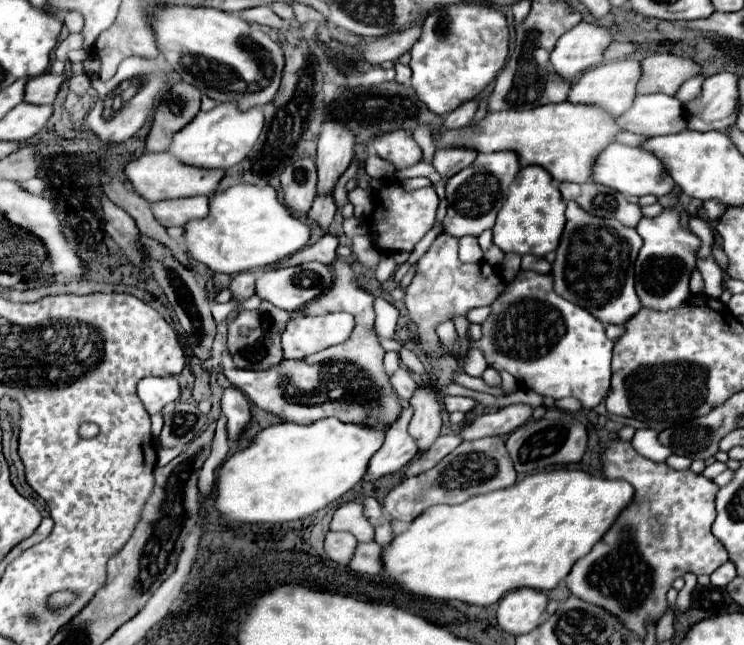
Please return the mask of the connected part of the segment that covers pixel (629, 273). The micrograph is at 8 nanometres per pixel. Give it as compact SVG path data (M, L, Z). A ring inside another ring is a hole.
M568 203L566 229L564 229L560 245L556 249L556 261L552 263L554 291L560 297L584 307L586 311L590 311L604 325L608 325L608 323L618 323L618 325L626 323L642 307L640 299L634 291L634 261L636 261L636 255L638 255L640 247L642 247L642 239L636 233L636 229L624 227L616 219L600 219L600 217L588 215L576 203Z

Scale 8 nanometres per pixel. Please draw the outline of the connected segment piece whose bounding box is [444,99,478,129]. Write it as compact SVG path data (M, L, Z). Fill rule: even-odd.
M466 101L464 105L460 105L456 111L452 111L448 117L446 117L446 123L444 127L446 129L460 129L460 127L466 127L470 125L470 121L474 119L474 113L478 109L478 101Z

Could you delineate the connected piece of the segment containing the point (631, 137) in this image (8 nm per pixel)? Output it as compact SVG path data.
M627 131L621 132L617 135L617 142L631 146L640 146L646 139L646 137L636 135Z

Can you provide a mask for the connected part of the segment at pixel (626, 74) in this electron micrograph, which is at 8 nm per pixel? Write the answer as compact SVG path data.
M620 59L612 63L598 65L586 73L580 75L580 79L572 85L568 101L570 103L582 103L582 105L596 105L606 109L608 115L618 117L626 109L630 109L634 97L636 97L636 81L640 77L640 63L632 59Z

